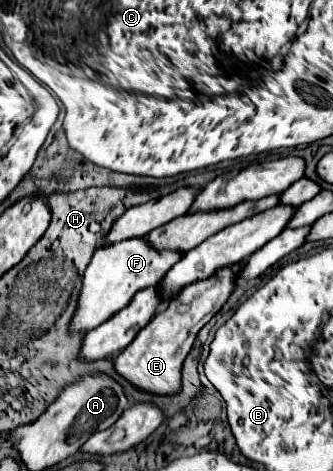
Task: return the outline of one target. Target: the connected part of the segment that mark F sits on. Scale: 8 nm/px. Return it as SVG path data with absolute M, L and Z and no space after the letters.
M133 237L129 241L119 241L117 245L107 245L95 251L87 271L83 273L83 289L79 295L79 309L73 317L71 331L91 331L109 317L113 317L117 311L129 305L133 295L139 289L157 285L161 277L183 257L185 253L177 253L175 249L153 249L149 241L143 241L143 237Z

